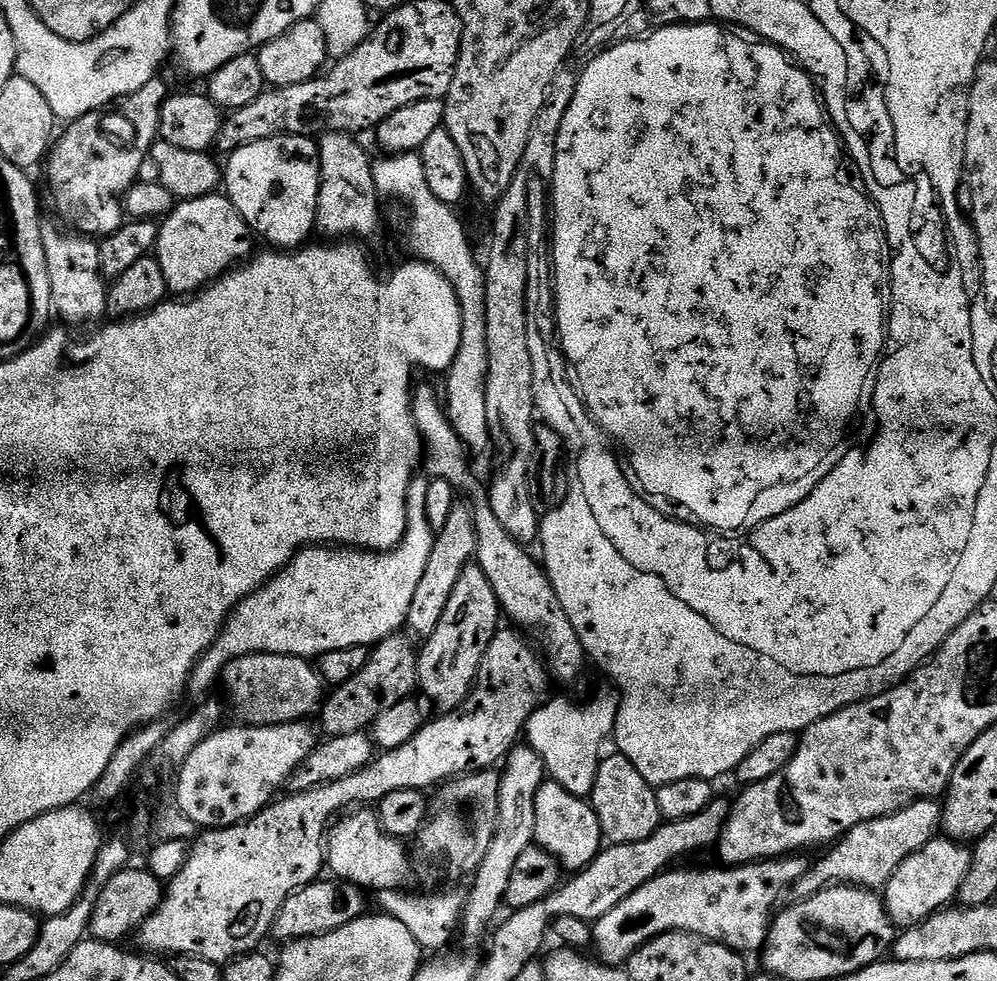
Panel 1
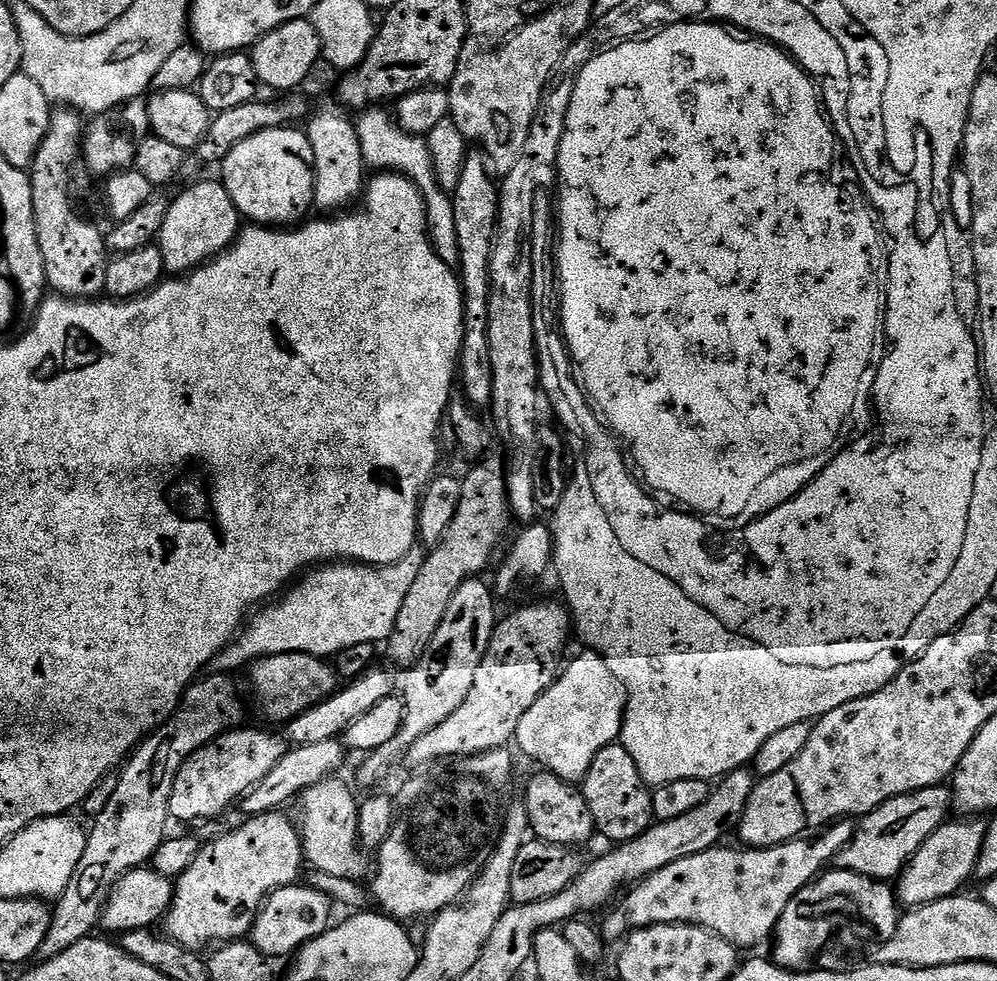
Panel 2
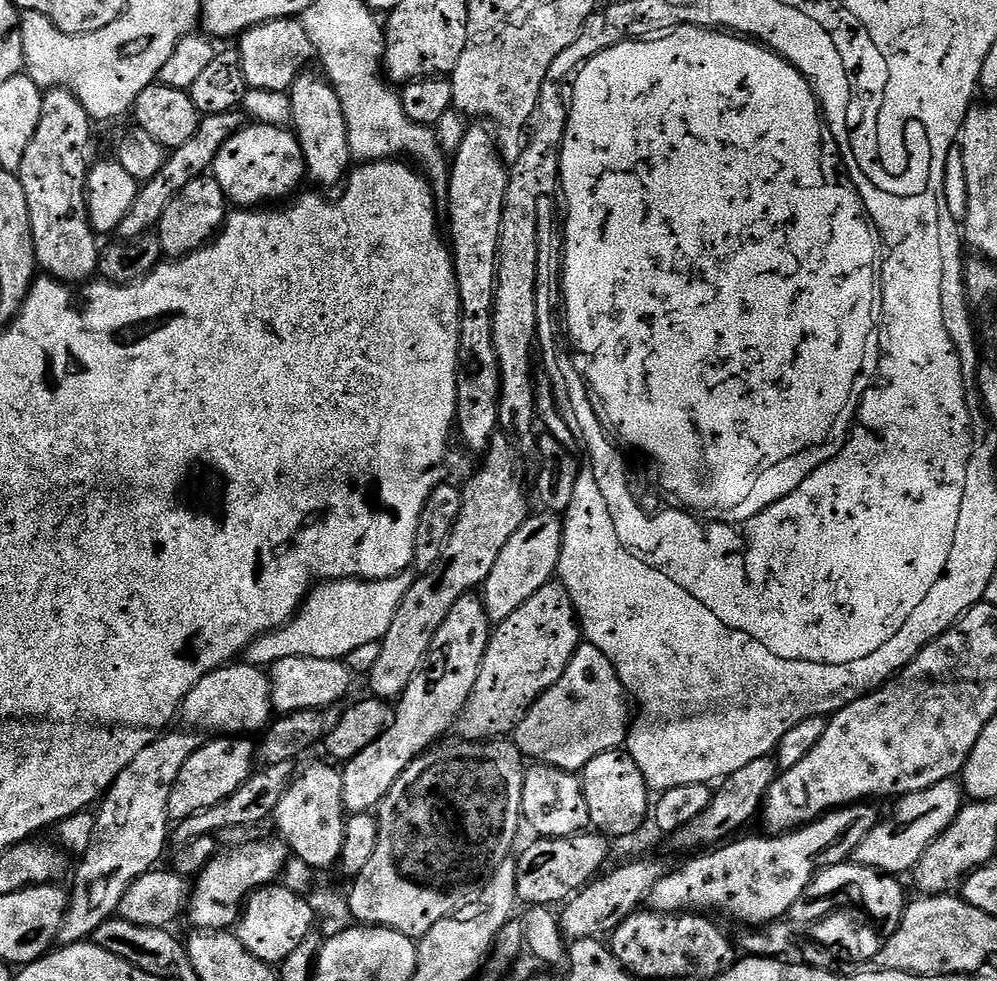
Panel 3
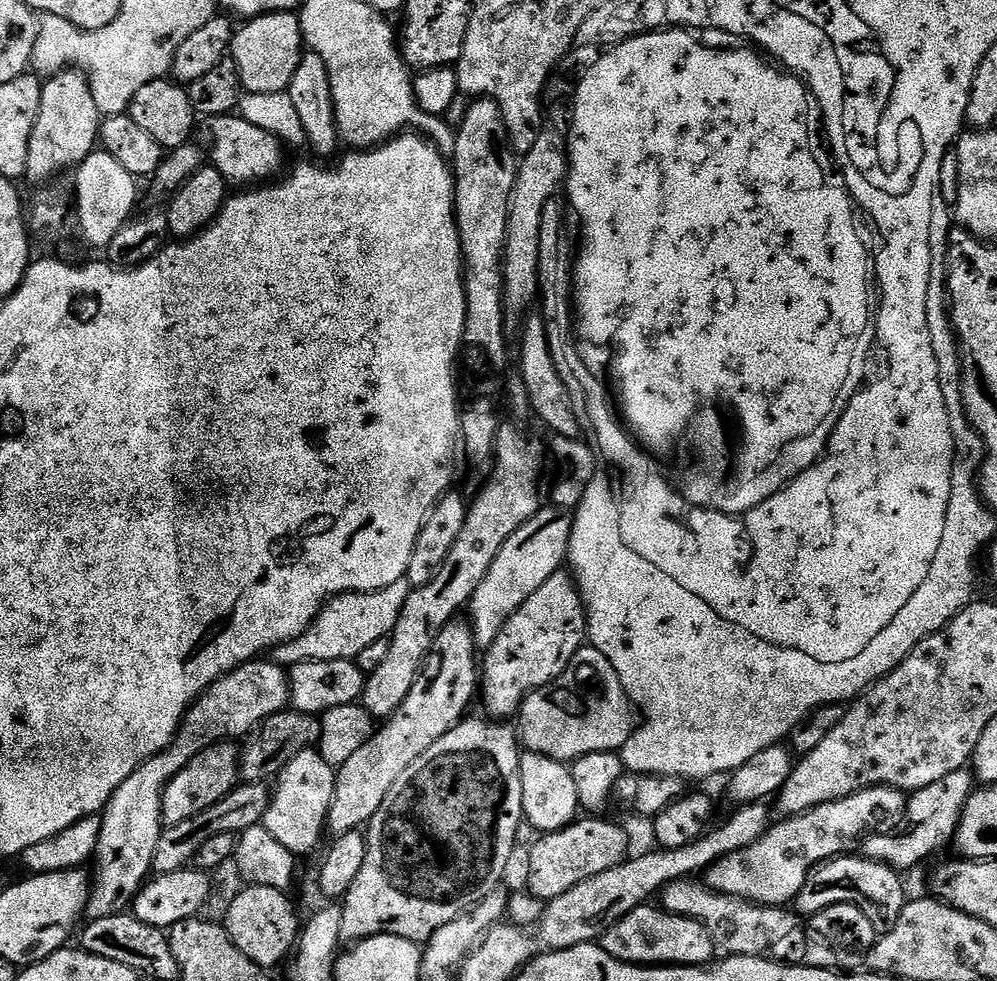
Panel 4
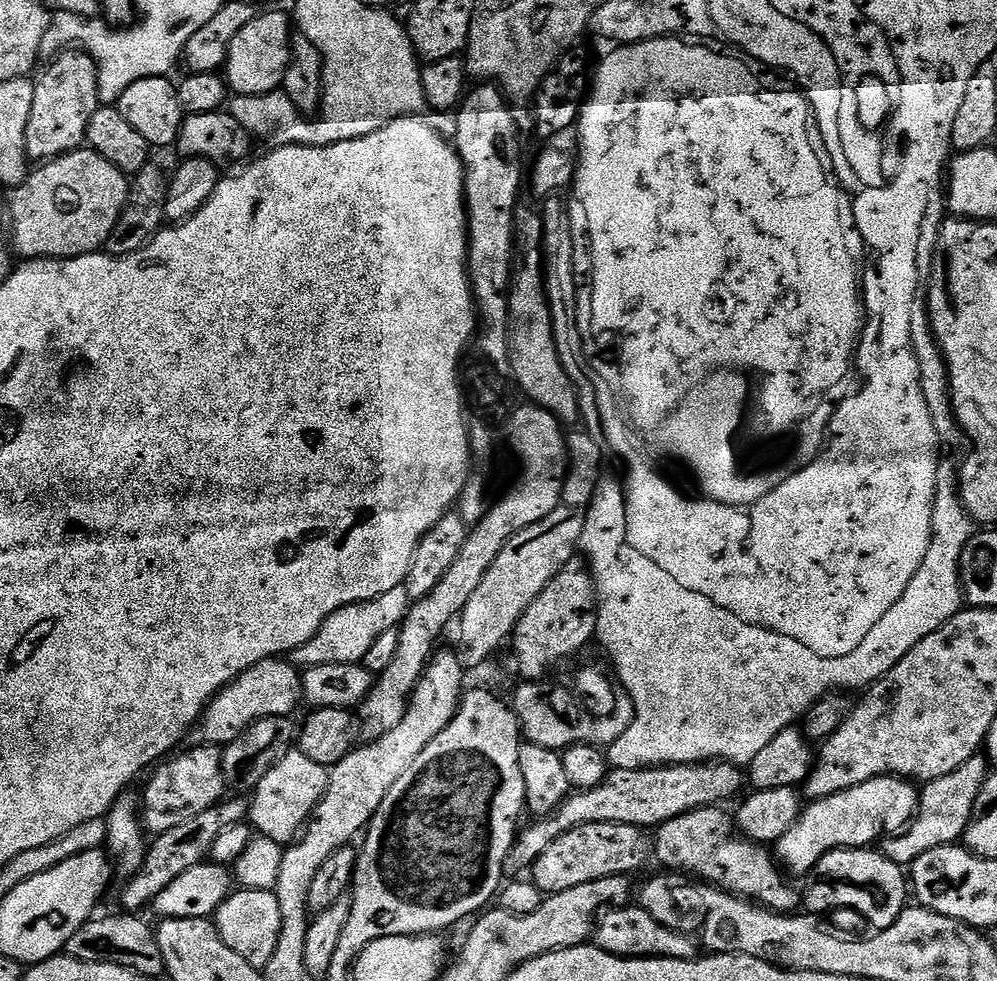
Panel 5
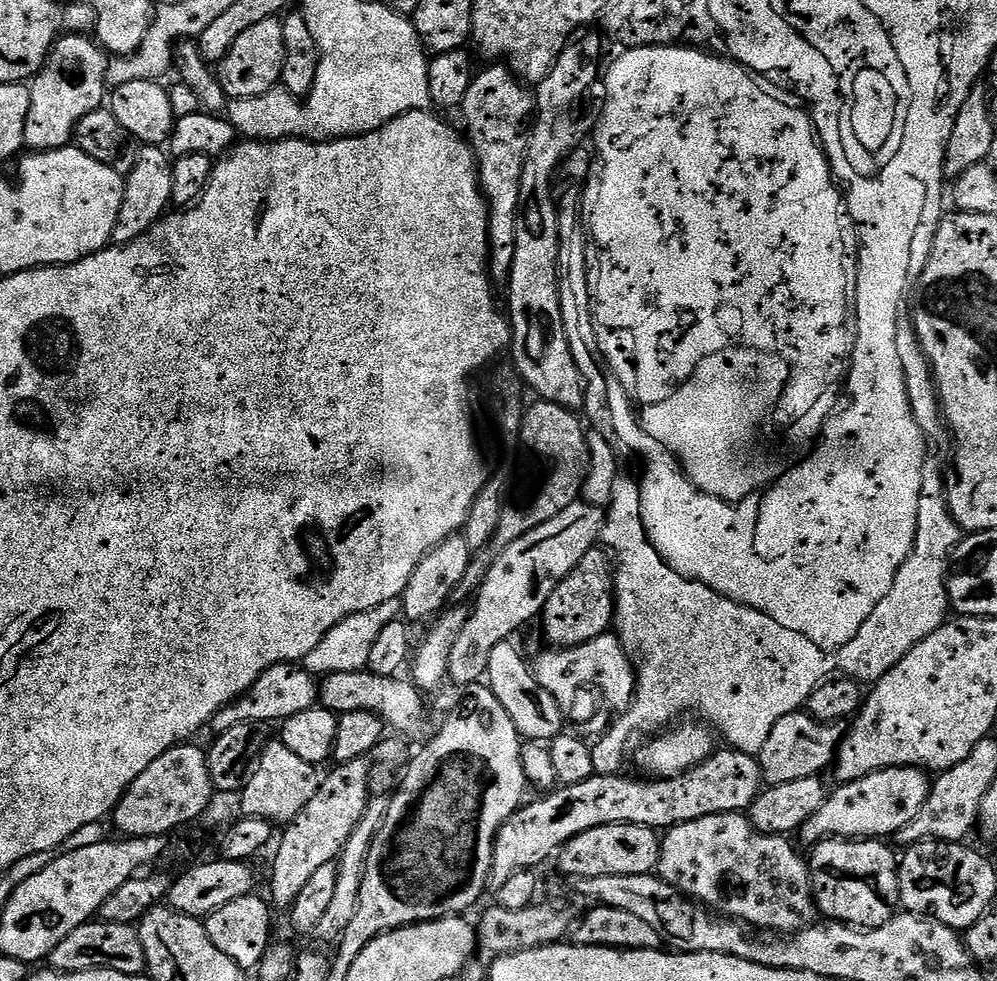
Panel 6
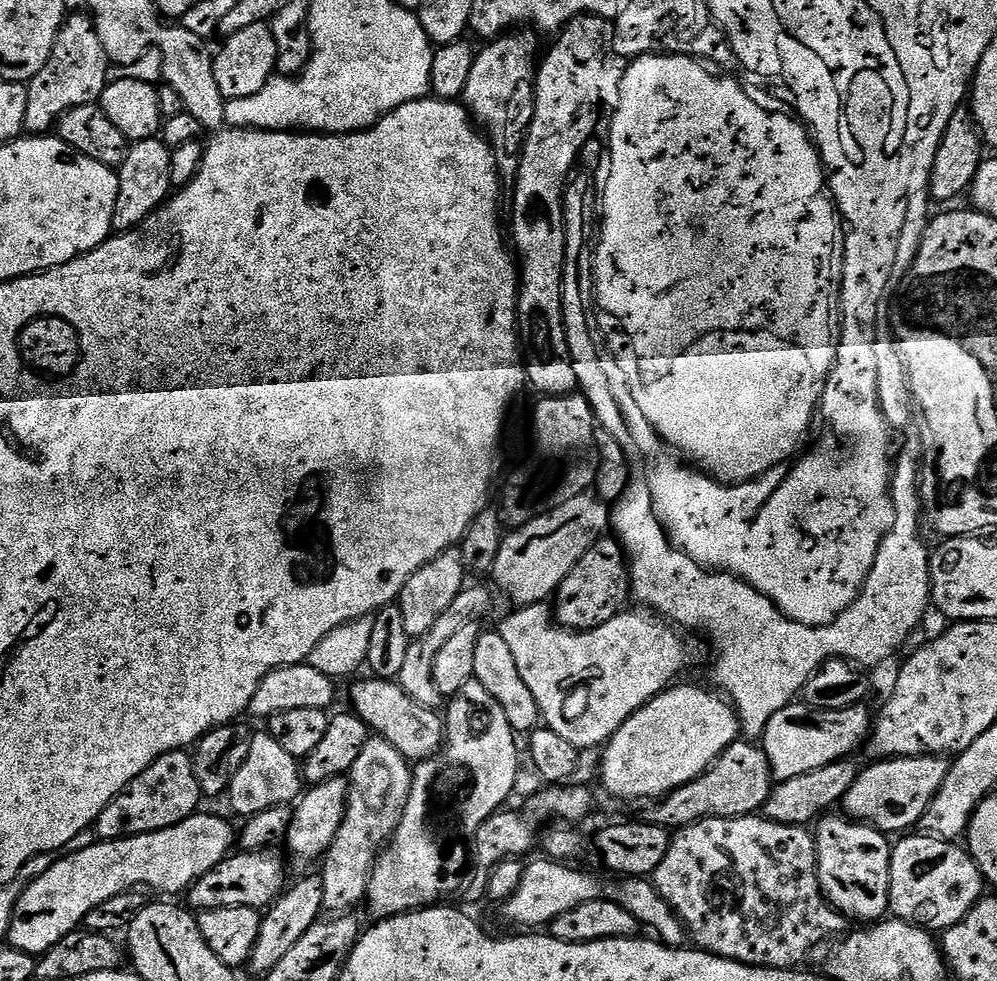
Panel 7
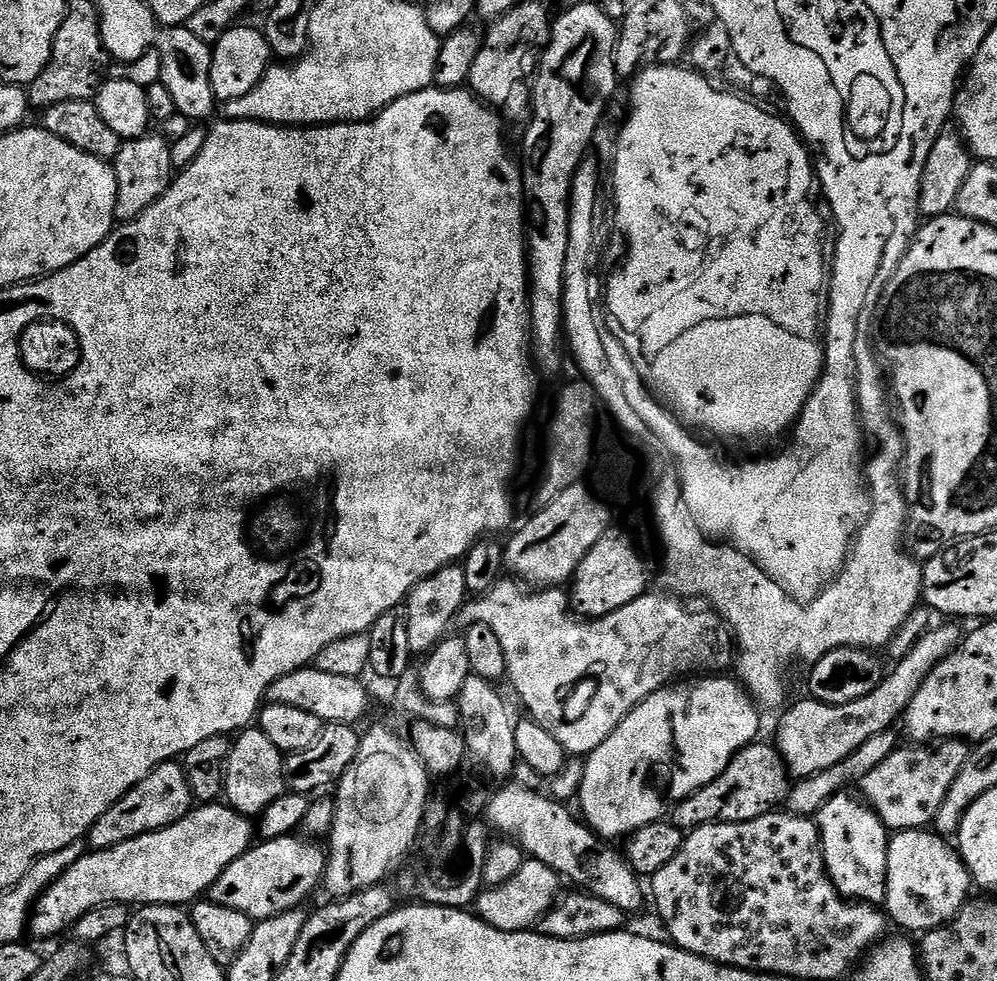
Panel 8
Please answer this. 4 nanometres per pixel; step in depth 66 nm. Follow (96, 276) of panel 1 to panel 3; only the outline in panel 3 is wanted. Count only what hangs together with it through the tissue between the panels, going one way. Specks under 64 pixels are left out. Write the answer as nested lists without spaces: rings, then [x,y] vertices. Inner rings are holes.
[[[65,88],[45,91],[42,118],[38,122],[38,130],[34,130],[34,138],[30,138],[30,146],[26,146],[26,155],[22,158],[18,173],[22,190],[26,190],[26,206],[39,271],[53,280],[73,286],[91,281],[99,273],[102,259],[102,248],[100,252],[100,244],[96,241],[98,233],[88,219],[88,173],[94,163],[92,127],[94,121],[91,114],[86,110],[86,106],[82,106],[82,102],[78,102],[74,93],[66,91]]]

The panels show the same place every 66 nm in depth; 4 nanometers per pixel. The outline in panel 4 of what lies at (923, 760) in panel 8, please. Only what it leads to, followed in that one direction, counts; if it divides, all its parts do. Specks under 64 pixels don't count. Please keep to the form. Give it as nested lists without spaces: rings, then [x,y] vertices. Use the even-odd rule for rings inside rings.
[[[867,788],[861,792],[850,794],[841,800],[826,802],[822,806],[814,806],[801,816],[790,816],[773,823],[766,835],[761,840],[755,840],[747,845],[742,852],[729,852],[727,856],[713,860],[706,869],[708,875],[707,887],[717,894],[736,896],[740,900],[750,900],[761,906],[788,906],[795,901],[802,890],[806,878],[812,873],[813,868],[837,856],[842,856],[853,851],[852,848],[873,834],[892,834],[904,822],[904,809],[906,807],[905,793],[899,788]]]

